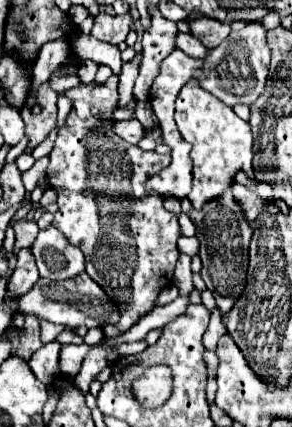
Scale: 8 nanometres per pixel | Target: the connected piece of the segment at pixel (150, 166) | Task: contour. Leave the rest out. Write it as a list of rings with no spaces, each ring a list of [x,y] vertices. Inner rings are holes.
[[[111,75],[103,85],[79,83],[65,91],[73,109],[67,123],[57,133],[47,167],[47,183],[59,195],[59,213],[53,219],[53,227],[57,227],[71,245],[77,245],[83,251],[87,259],[87,275],[97,281],[121,309],[119,323],[103,327],[105,337],[115,337],[127,331],[141,315],[153,309],[159,291],[173,281],[179,255],[177,217],[163,207],[163,199],[157,193],[147,195],[143,185],[155,173],[165,169],[171,163],[171,157],[155,151],[143,151],[137,145],[127,143],[119,143],[119,147],[125,149],[89,149],[89,143],[117,141],[111,127],[113,111],[119,101],[109,93],[115,83],[119,83],[119,77]],[[97,127],[105,127],[105,131],[99,131]]]

